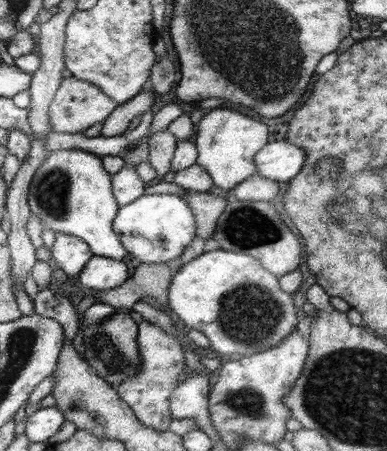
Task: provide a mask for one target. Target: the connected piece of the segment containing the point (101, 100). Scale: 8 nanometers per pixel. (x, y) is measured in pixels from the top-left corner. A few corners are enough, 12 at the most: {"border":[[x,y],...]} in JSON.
{"border":[[62,79],[48,111],[57,133],[84,134],[119,105],[94,84]]}

